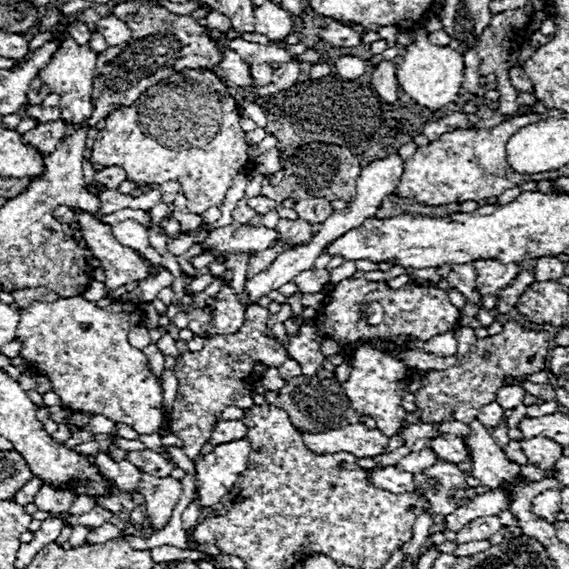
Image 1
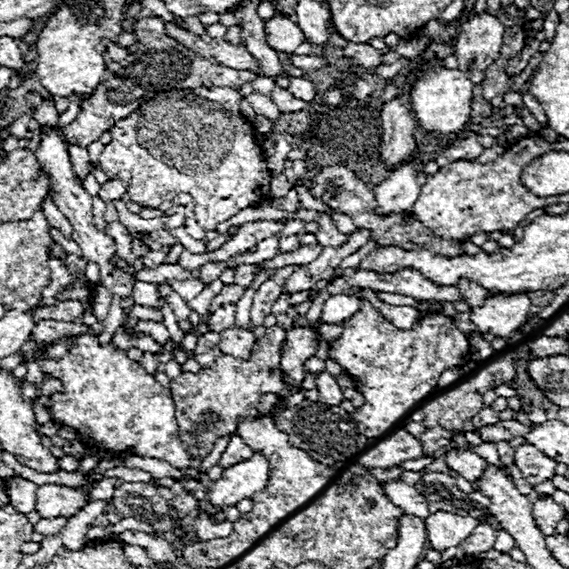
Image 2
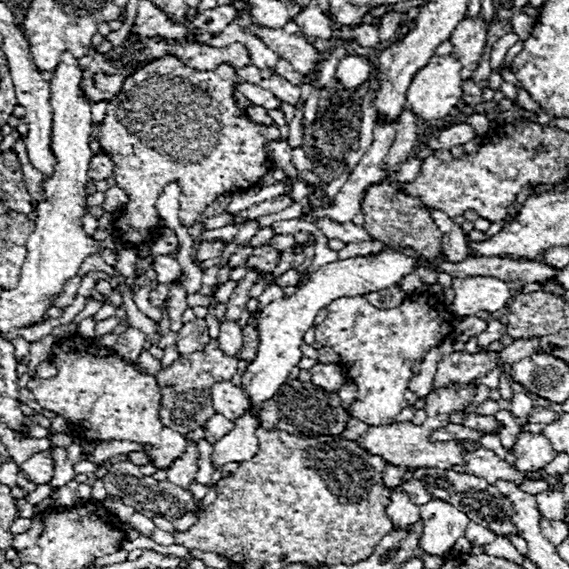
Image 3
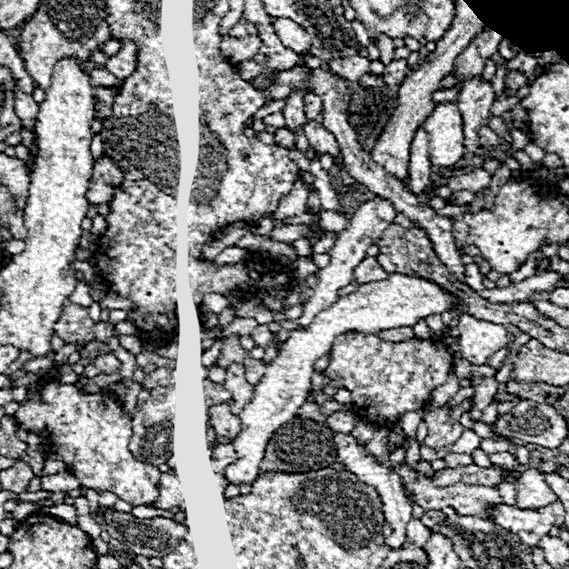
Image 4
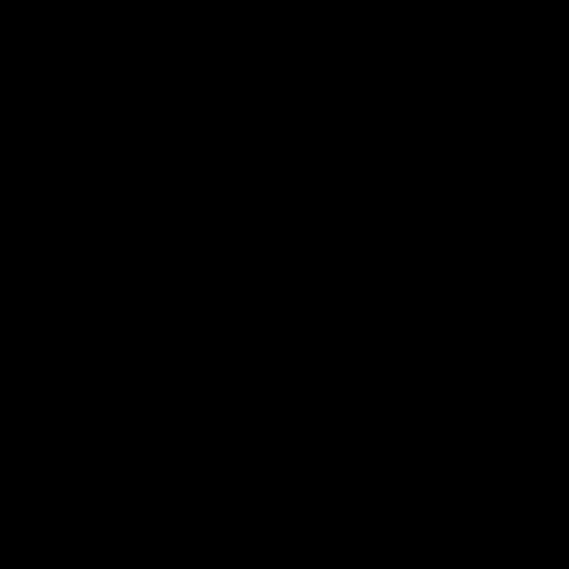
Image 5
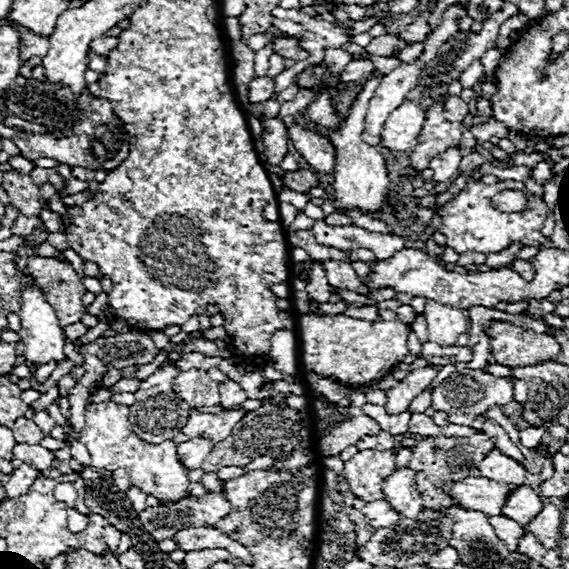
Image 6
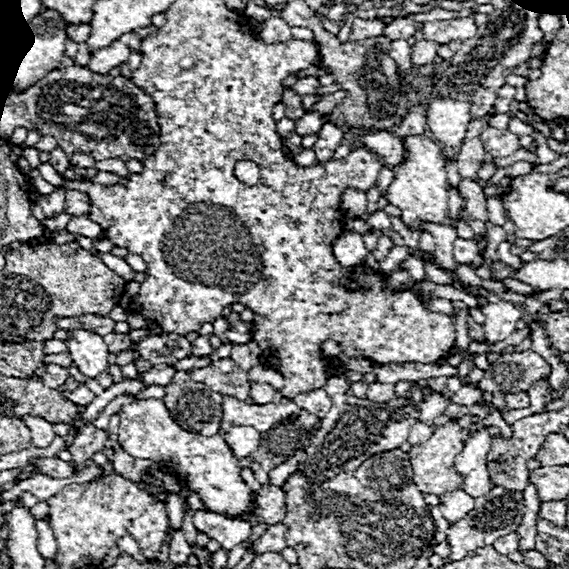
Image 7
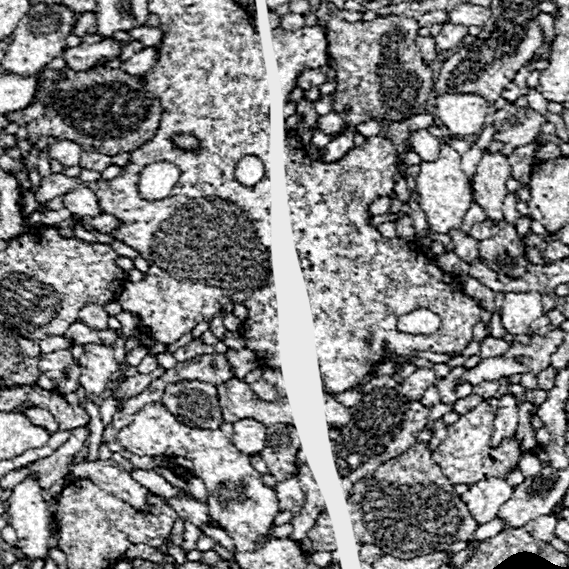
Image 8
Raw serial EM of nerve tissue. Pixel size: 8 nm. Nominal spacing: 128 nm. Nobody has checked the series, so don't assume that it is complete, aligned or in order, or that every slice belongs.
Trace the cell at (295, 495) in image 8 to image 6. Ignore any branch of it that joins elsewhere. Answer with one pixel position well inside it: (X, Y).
(162, 522)

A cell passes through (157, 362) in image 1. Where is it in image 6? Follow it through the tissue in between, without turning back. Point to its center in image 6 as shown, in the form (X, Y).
(73, 332)

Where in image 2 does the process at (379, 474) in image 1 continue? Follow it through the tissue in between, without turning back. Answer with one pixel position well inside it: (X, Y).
(403, 494)

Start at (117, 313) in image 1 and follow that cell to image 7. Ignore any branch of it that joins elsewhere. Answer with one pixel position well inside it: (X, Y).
(206, 464)

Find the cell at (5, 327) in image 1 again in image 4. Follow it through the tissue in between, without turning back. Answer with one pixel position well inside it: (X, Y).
(33, 286)

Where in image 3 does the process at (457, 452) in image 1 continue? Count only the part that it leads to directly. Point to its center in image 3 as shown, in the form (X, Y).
(484, 463)

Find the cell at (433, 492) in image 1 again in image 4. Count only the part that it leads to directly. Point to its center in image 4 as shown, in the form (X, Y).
(483, 545)

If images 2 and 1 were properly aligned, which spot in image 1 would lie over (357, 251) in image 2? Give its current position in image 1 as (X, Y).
(347, 228)

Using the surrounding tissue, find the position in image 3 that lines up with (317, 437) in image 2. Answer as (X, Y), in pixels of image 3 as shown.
(301, 413)

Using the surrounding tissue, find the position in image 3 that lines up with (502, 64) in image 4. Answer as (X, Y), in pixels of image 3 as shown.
(490, 20)

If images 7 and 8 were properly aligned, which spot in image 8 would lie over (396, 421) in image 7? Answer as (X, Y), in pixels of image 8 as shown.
(426, 408)

